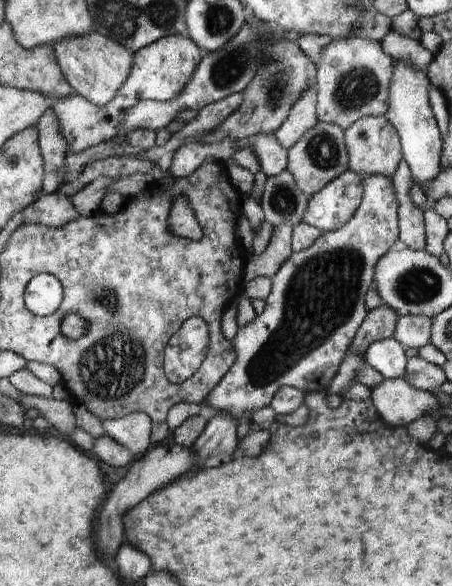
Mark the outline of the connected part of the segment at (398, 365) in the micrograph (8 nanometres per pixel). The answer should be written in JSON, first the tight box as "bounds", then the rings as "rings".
{"bounds":[364,337,407,379],"rings":[[[393,337],[374,342],[372,346],[367,347],[364,359],[385,379],[404,378],[407,365],[405,348]]]}

